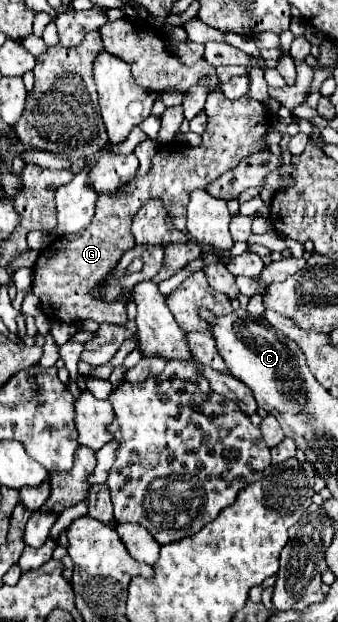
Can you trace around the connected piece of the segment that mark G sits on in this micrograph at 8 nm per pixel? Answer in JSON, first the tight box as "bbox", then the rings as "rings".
{"bbox":[33,90,267,324],"rings":[[[219,90],[211,92],[205,102],[207,112],[207,128],[202,134],[199,147],[181,146],[177,142],[169,142],[157,150],[153,156],[153,166],[147,176],[139,180],[131,180],[115,194],[99,194],[95,216],[87,228],[77,234],[65,234],[53,240],[41,254],[33,268],[33,294],[41,300],[43,312],[49,320],[61,322],[77,322],[77,320],[95,320],[95,322],[113,322],[113,324],[127,324],[127,302],[93,302],[95,290],[99,284],[113,274],[115,266],[119,264],[123,252],[135,246],[131,234],[131,220],[135,212],[149,200],[161,198],[165,208],[177,226],[177,230],[185,230],[185,208],[187,196],[191,190],[207,188],[211,180],[221,176],[223,172],[235,168],[245,156],[251,152],[259,152],[267,148],[265,134],[259,132],[243,132],[241,126],[249,124],[245,120],[243,108],[237,110],[235,116],[235,100],[227,100]]]}

